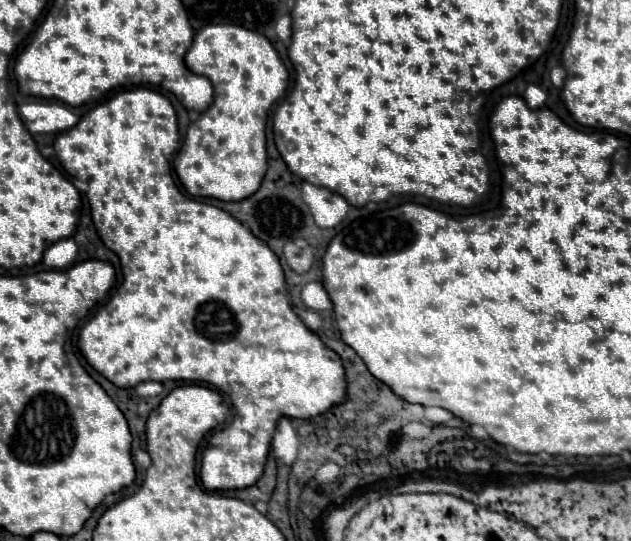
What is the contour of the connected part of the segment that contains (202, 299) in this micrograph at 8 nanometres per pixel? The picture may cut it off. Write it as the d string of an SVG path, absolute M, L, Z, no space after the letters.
M138 88L138 90L120 92L114 98L106 100L104 104L98 104L94 110L90 110L74 128L56 136L56 142L54 142L56 156L70 176L88 182L86 196L88 196L88 202L92 208L92 222L94 222L96 230L102 234L104 244L112 252L118 254L120 264L122 264L122 272L124 272L122 288L118 288L118 292L110 298L110 302L104 308L100 308L82 326L78 346L80 346L80 350L90 366L94 366L102 376L106 376L110 382L114 382L116 386L122 386L122 388L134 388L136 384L146 382L146 380L158 380L158 382L192 380L192 382L208 382L208 384L216 386L218 390L222 390L224 394L228 394L230 404L232 404L236 414L234 414L232 424L228 424L226 430L214 432L214 436L210 440L212 446L208 446L204 450L200 480L202 480L206 490L238 490L238 488L248 488L248 486L256 484L256 480L262 476L264 464L266 464L266 458L270 452L272 434L274 434L276 422L280 418L284 418L284 416L286 418L314 418L318 414L324 414L332 406L338 406L340 402L344 402L344 390L348 390L348 384L344 382L344 364L340 362L340 356L334 350L328 350L328 346L324 346L320 336L314 334L312 330L308 330L304 326L304 322L298 318L298 314L294 312L294 308L288 300L284 270L280 266L278 256L272 252L272 248L264 240L256 238L242 222L232 218L228 212L224 212L212 204L184 198L180 188L174 184L172 174L170 174L170 164L174 160L178 140L180 138L178 138L178 122L174 116L174 108L166 96L162 96L158 90L152 90L152 88Z

